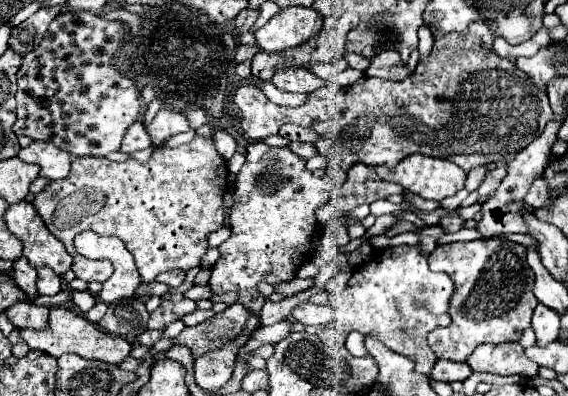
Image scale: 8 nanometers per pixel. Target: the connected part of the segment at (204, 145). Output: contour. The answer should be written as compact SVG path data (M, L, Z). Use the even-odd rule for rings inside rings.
M196 135L190 143L174 149L156 147L146 163L132 157L124 163L114 163L106 157L74 157L70 175L62 181L50 181L38 195L34 195L32 203L50 233L66 245L74 259L72 271L78 279L86 283L104 283L112 275L110 261L86 259L74 249L76 233L94 231L122 239L126 249L134 255L142 281L152 283L164 271L188 271L200 265L200 259L208 249L208 235L224 227L226 211L222 207L222 197L226 189L226 161L218 155L210 137ZM78 189L94 189L94 193L102 193L102 209L90 213L90 217L78 221L78 225L58 225L58 205L62 205L66 197L74 197Z

